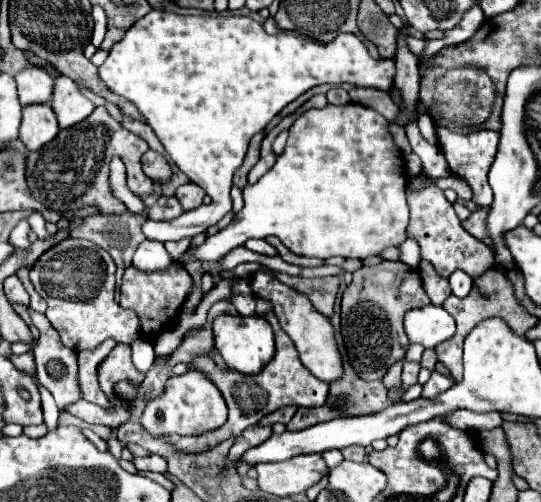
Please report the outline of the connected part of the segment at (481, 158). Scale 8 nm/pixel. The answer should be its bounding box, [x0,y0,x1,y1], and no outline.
[434,122,498,206]

